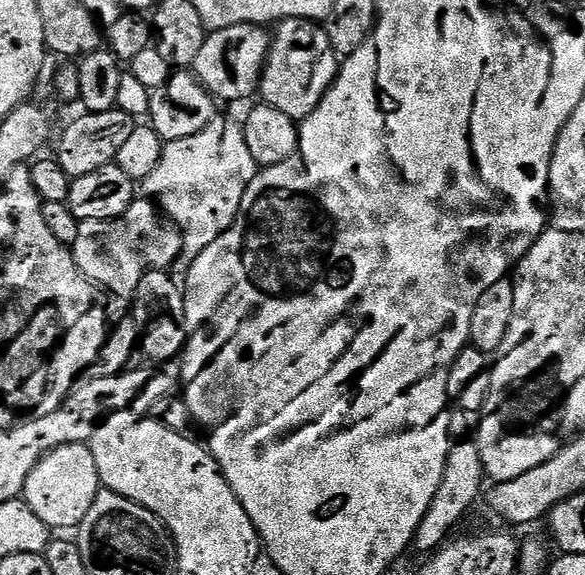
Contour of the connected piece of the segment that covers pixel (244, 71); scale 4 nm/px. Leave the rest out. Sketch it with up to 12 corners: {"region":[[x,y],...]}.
{"region":[[257,23],[210,32],[193,74],[216,101],[259,90],[271,41]]}

